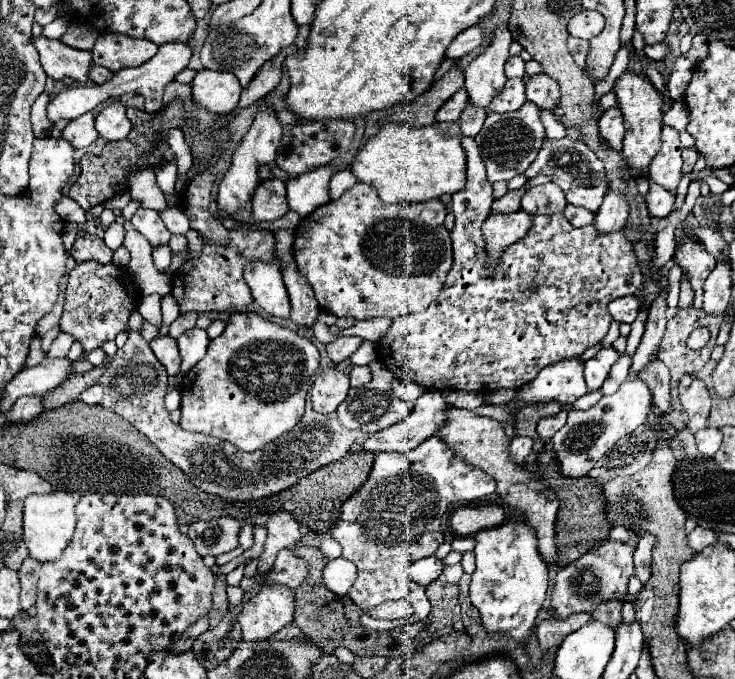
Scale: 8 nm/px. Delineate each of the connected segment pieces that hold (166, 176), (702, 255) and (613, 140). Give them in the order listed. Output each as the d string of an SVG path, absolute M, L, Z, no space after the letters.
M176 162L166 164L156 170L158 184L162 184L164 194L174 194L174 180L176 180Z
M682 232L680 242L676 242L672 260L682 268L682 274L688 278L690 286L696 292L692 306L702 308L702 286L704 286L704 280L708 278L708 274L714 270L716 260L704 248L702 242L694 240L686 232Z
M612 106L608 108L600 122L600 136L614 148L614 150L620 150L622 148L622 140L624 140L624 120L622 120L622 112L618 106Z

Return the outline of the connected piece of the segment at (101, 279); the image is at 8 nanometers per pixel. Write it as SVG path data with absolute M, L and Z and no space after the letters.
M80 262L72 268L68 276L60 330L72 334L74 340L82 344L84 348L82 358L86 358L92 350L100 348L104 342L114 340L120 332L128 330L128 318L136 306L138 306L138 296L134 296L128 290L122 268L114 264Z

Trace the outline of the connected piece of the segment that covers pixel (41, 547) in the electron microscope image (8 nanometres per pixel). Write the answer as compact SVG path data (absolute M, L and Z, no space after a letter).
M56 490L52 494L32 494L24 502L24 544L30 556L38 562L56 560L68 542L72 540L76 516L74 516L76 500L66 490Z

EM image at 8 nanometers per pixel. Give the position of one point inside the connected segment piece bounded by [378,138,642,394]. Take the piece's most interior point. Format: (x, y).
(482, 333)

